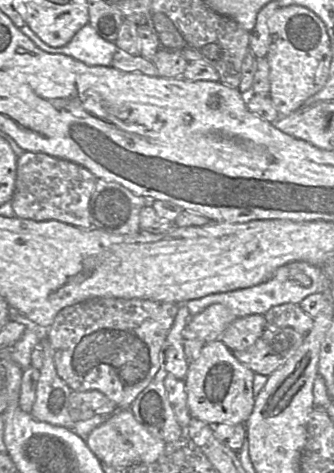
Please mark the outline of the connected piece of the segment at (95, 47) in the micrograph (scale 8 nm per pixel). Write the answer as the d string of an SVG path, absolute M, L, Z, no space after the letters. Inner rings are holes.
M27 24L20 31L44 52L70 56L87 66L111 67L114 54L118 51L115 43L100 37L89 24L82 27L67 45L57 48L40 40Z

